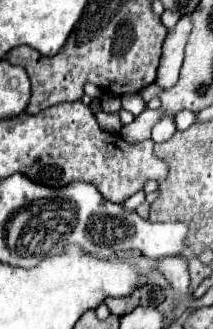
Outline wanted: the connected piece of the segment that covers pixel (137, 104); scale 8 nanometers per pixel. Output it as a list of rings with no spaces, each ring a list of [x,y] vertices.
[[[134,93],[134,95],[122,95],[122,109],[126,109],[128,113],[132,113],[134,117],[138,117],[146,109],[146,101],[138,93]]]

